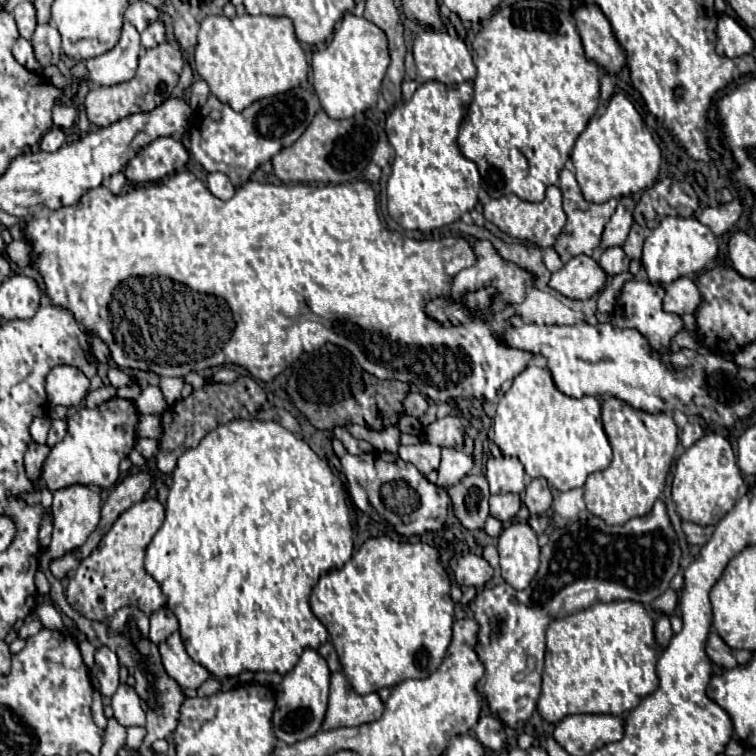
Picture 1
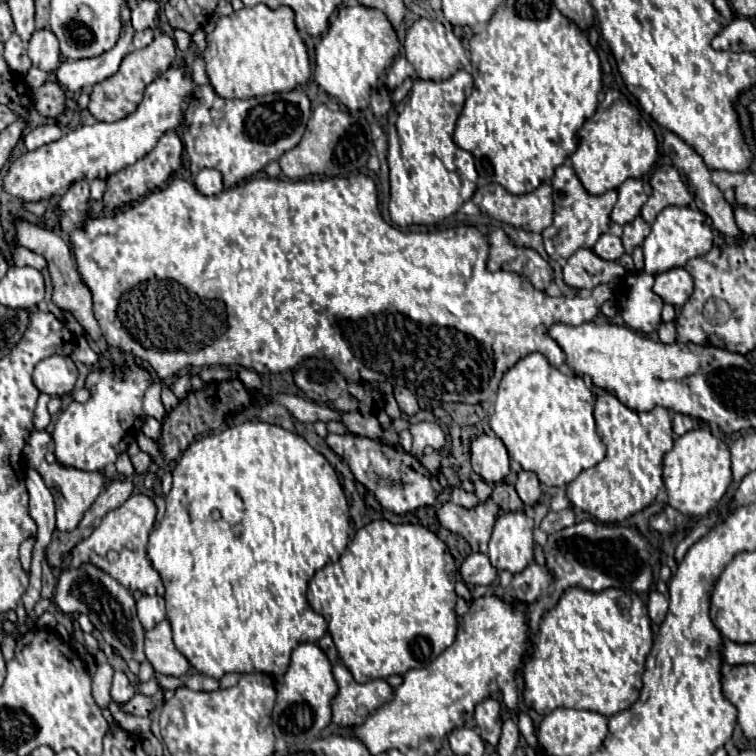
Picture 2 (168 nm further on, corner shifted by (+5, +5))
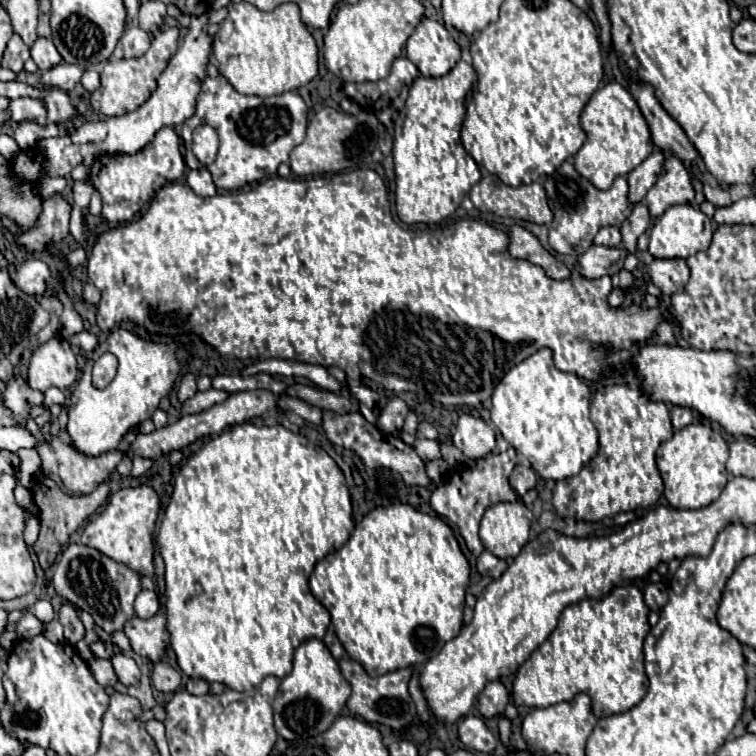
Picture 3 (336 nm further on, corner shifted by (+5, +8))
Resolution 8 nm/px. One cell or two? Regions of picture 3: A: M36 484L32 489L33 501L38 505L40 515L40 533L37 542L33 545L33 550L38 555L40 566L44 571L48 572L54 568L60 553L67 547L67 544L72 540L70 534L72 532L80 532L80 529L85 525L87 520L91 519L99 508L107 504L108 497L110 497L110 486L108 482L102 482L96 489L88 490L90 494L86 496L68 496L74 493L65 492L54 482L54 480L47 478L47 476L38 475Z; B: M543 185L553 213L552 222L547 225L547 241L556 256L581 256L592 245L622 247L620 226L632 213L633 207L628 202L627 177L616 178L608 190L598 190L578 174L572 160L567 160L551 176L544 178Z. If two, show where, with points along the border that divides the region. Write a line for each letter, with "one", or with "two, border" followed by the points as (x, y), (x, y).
A: one
B: two, border (619, 229), (615, 225), (605, 225), (593, 237), (593, 244)

